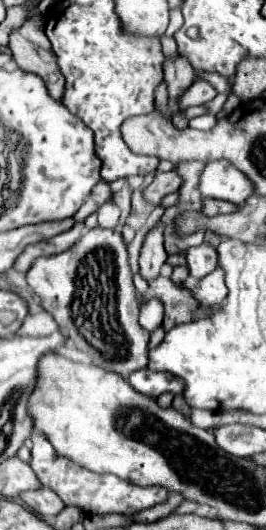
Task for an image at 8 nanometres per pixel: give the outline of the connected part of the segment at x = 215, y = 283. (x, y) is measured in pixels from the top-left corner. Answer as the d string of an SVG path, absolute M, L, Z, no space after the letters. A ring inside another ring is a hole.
M218 266L212 274L208 274L206 278L202 278L198 282L198 286L192 288L192 294L194 298L198 300L198 304L204 308L204 310L214 310L214 308L220 308L224 302L226 302L226 284L224 284L224 274L222 274L222 268Z

